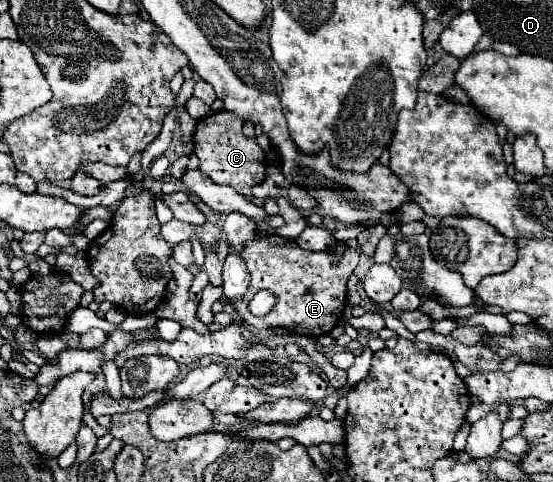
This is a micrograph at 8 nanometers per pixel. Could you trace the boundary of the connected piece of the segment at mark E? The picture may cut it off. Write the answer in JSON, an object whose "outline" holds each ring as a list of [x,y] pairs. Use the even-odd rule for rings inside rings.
{"outline":[[[230,213],[224,223],[224,233],[228,237],[230,249],[240,249],[244,245],[242,257],[250,271],[250,287],[244,293],[238,303],[232,303],[238,315],[244,323],[256,329],[272,329],[272,327],[284,327],[292,333],[308,335],[308,337],[320,337],[330,333],[344,315],[344,303],[346,303],[346,281],[352,275],[352,271],[358,265],[358,251],[348,249],[340,263],[332,263],[334,255],[328,251],[304,251],[294,241],[284,237],[260,237],[256,235],[256,225],[252,219],[248,219],[242,213]],[[258,291],[270,291],[276,297],[276,305],[272,307],[270,315],[254,317],[248,311],[248,303]]]}

